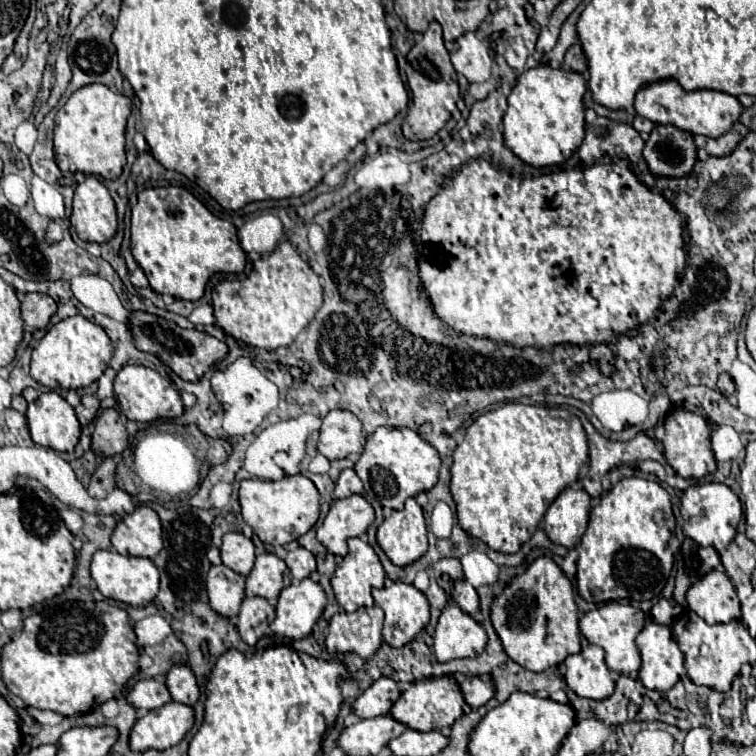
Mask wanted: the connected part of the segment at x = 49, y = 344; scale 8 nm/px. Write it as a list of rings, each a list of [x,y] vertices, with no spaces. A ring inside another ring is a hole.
[[[83,315],[67,317],[55,323],[31,355],[31,377],[49,389],[81,389],[97,381],[109,367],[113,345],[107,333]]]

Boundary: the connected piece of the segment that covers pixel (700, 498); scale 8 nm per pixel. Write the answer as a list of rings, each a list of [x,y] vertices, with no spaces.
[[[713,481],[695,483],[683,491],[683,497],[681,497],[683,531],[699,545],[711,545],[717,551],[725,549],[729,541],[735,537],[735,529],[741,515],[743,515],[741,501],[725,483],[713,483]]]

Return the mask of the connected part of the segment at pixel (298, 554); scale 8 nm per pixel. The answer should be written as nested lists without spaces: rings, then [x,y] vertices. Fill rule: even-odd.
[[[301,545],[289,549],[289,553],[285,557],[285,563],[287,563],[287,567],[289,567],[289,571],[291,571],[291,575],[295,579],[305,579],[305,577],[309,577],[311,571],[315,571],[315,557],[313,557],[313,553],[307,551]]]

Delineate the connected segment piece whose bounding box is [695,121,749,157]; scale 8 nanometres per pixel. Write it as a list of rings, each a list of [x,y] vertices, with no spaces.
[[[735,123],[727,133],[723,133],[721,137],[705,137],[705,135],[697,135],[695,137],[695,143],[697,147],[703,147],[709,155],[715,155],[715,157],[721,157],[725,153],[731,153],[735,149],[735,145],[741,141],[741,137],[745,137],[749,129],[743,125],[743,123]]]

